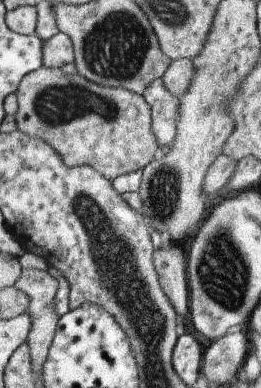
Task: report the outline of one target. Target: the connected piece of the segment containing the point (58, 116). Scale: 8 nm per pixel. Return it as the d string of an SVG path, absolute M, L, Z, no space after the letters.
M42 65L25 75L16 91L17 130L45 140L68 168L91 166L109 181L141 171L154 160L159 146L150 126L150 105L142 94L103 87L75 72L68 75Z

